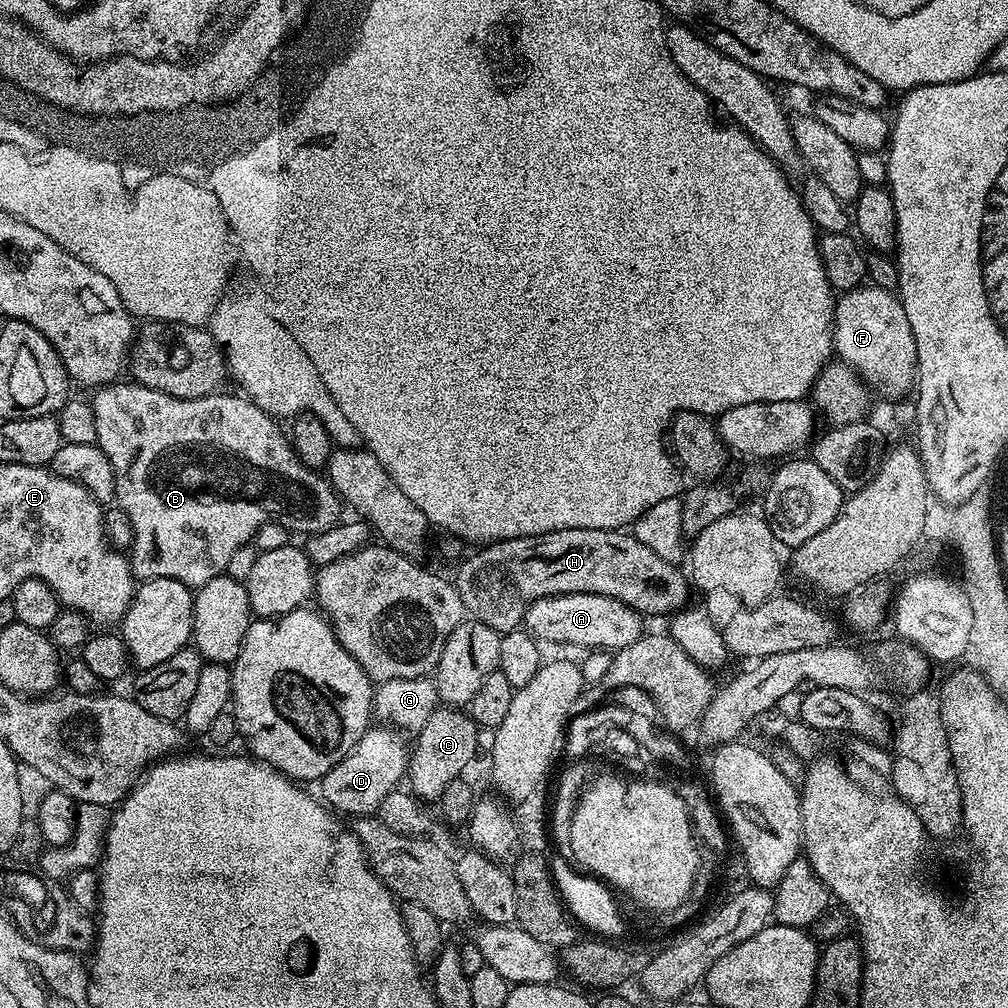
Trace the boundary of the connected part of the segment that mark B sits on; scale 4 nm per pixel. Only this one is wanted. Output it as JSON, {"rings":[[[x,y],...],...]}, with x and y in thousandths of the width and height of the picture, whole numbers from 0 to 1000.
{"rings":[[[134,379],[123,380],[94,386],[89,400],[97,423],[95,439],[109,454],[113,466],[114,499],[133,522],[129,559],[136,572],[173,573],[186,583],[199,583],[208,573],[225,568],[228,550],[247,539],[265,516],[280,511],[282,504],[297,496],[302,496],[303,529],[322,528],[338,519],[339,496],[333,485],[295,452],[283,426],[281,429],[274,422],[273,412],[251,401],[245,392],[211,391],[179,397]]]}

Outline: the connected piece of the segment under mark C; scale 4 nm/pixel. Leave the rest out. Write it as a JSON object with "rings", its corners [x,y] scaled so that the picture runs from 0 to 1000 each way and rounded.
{"rings":[[[437,700],[431,708],[427,708],[427,716],[423,716],[415,728],[417,739],[411,742],[407,750],[407,782],[418,795],[436,795],[446,776],[461,769],[460,761],[472,750],[472,726],[472,715],[455,701]]]}

